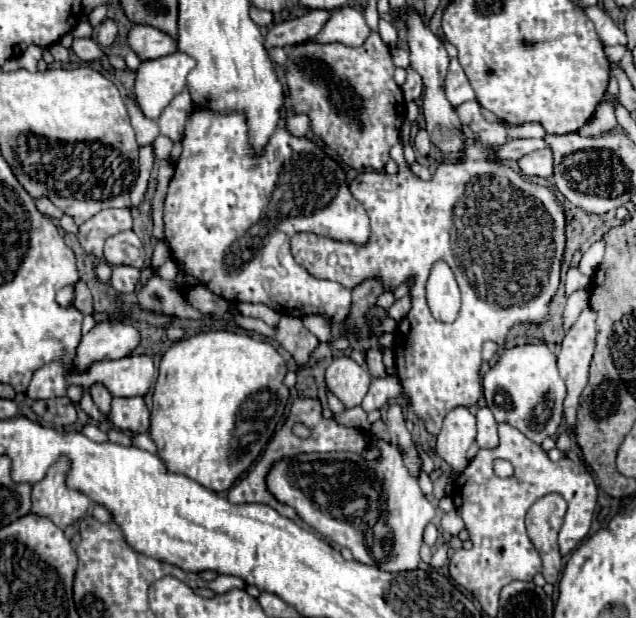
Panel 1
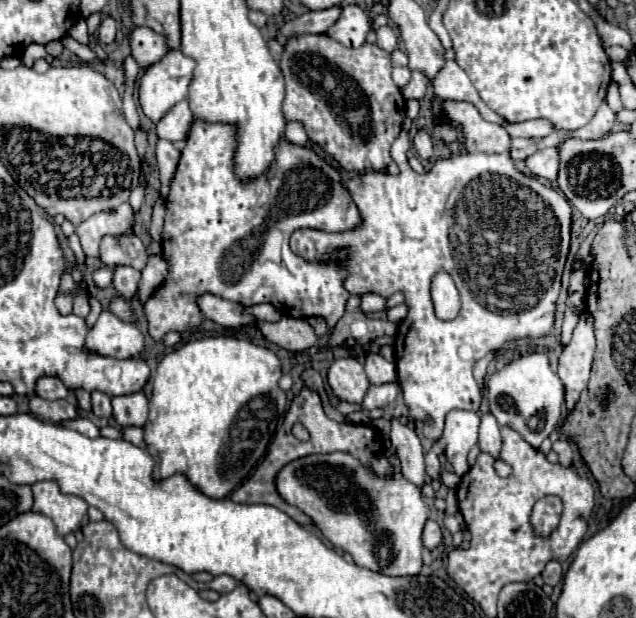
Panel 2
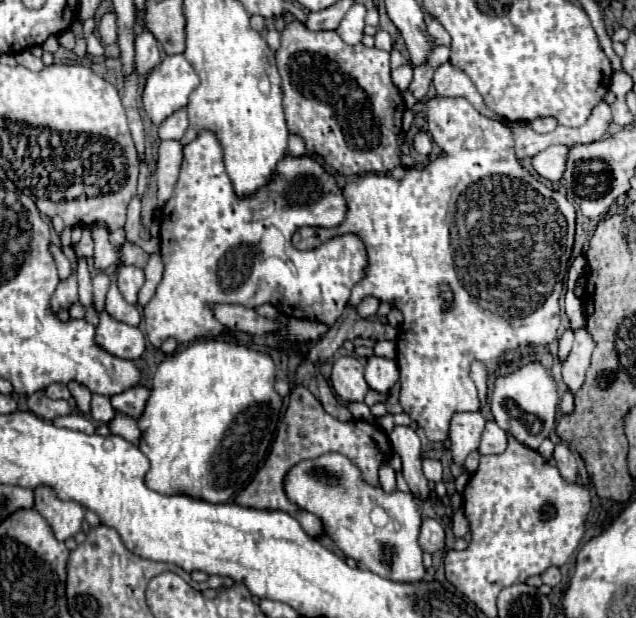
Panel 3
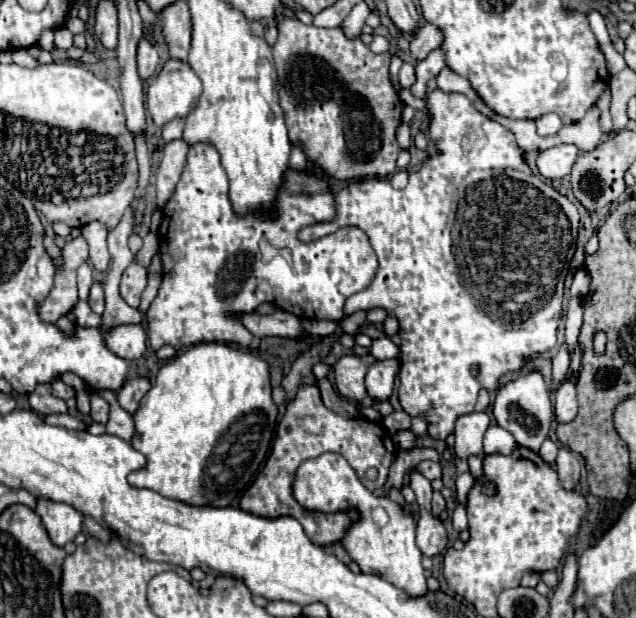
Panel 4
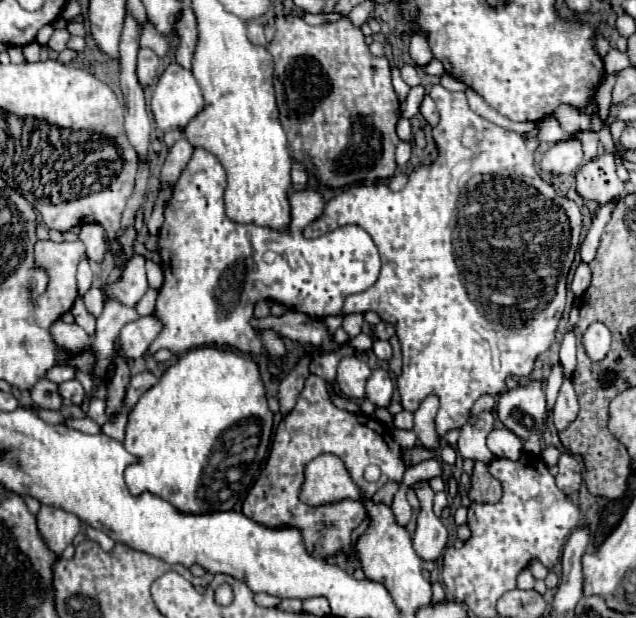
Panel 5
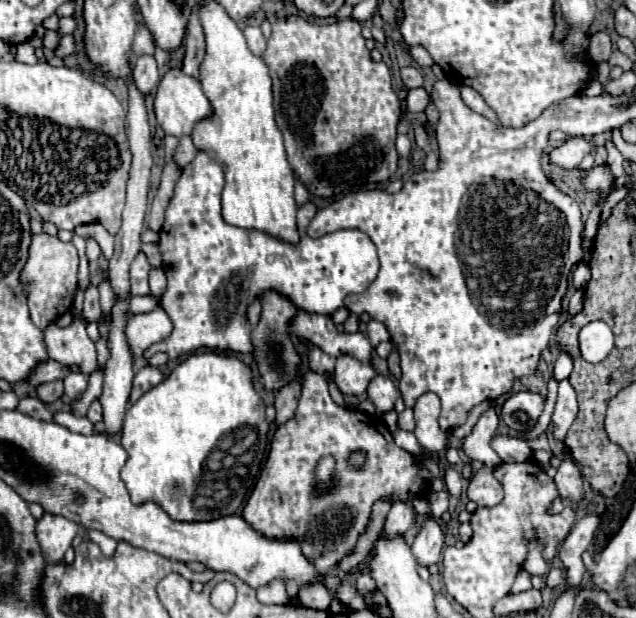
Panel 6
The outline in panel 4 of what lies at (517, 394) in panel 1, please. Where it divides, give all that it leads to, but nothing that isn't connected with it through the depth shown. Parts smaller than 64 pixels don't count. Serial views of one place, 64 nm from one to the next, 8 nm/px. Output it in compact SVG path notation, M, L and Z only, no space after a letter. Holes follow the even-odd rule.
M530 372L506 386L502 386L496 392L496 402L494 402L494 418L496 422L510 430L516 438L516 442L524 448L532 448L532 452L540 450L540 444L548 436L548 428L552 422L552 392L548 384L544 382L540 372Z

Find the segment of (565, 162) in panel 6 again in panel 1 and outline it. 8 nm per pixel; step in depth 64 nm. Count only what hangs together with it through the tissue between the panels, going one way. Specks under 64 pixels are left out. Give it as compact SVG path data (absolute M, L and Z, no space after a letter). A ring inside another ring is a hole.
M544 148L544 150L536 150L532 154L526 154L524 158L518 160L522 172L526 176L542 176L542 178L550 178L554 174L554 160L552 160L552 150Z

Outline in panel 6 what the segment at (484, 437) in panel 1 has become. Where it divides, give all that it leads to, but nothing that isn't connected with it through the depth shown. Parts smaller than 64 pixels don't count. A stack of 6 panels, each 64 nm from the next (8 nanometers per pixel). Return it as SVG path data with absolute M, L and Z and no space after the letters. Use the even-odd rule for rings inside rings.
M496 436L492 440L492 448L498 452L502 462L524 462L532 458L532 448L514 436Z

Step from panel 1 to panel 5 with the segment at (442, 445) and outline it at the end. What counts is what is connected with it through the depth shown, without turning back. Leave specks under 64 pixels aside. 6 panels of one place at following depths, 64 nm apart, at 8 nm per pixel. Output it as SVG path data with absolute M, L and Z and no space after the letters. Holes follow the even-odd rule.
M482 412L478 416L472 416L460 430L460 440L458 440L458 452L464 458L480 460L484 464L490 464L496 456L486 446L488 432L494 428L494 414L492 412Z

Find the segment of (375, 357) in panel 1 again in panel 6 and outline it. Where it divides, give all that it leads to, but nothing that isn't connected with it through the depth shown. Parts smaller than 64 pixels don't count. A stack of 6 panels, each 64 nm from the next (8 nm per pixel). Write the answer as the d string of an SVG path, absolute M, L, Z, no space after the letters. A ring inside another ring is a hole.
M378 374L376 378L372 378L372 382L368 386L368 398L374 404L376 414L382 416L382 414L394 410L394 402L398 398L398 392L396 392L396 386L390 378Z

